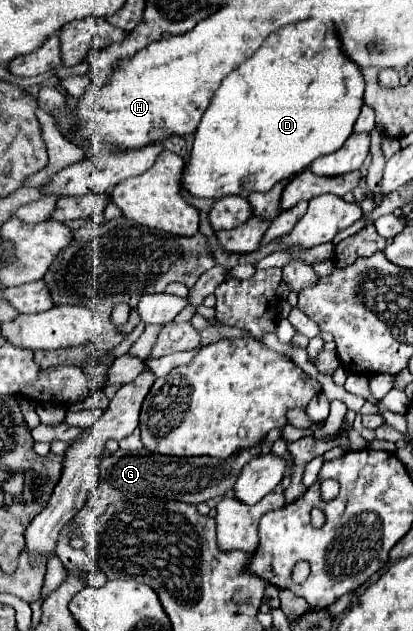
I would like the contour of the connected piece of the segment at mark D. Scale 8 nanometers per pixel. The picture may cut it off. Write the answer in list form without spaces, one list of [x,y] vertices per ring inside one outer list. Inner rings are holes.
[[[314,18],[288,24],[272,32],[256,54],[228,74],[216,90],[196,130],[190,164],[184,168],[182,184],[186,184],[190,194],[214,200],[232,194],[248,198],[250,192],[266,192],[276,182],[310,166],[316,158],[338,150],[352,134],[362,104],[364,76],[354,62],[344,58],[336,28],[328,24],[320,30],[320,22]]]

